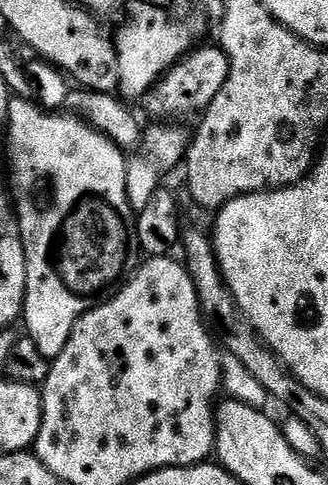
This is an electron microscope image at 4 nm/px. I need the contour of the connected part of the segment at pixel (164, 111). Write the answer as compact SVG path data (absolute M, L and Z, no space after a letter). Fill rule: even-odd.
M211 43L204 49L192 48L187 56L183 57L162 77L156 81L154 87L141 98L141 105L155 123L179 123L182 117L191 117L202 114L217 99L217 91L225 87L225 79L229 75L227 56L218 44Z

